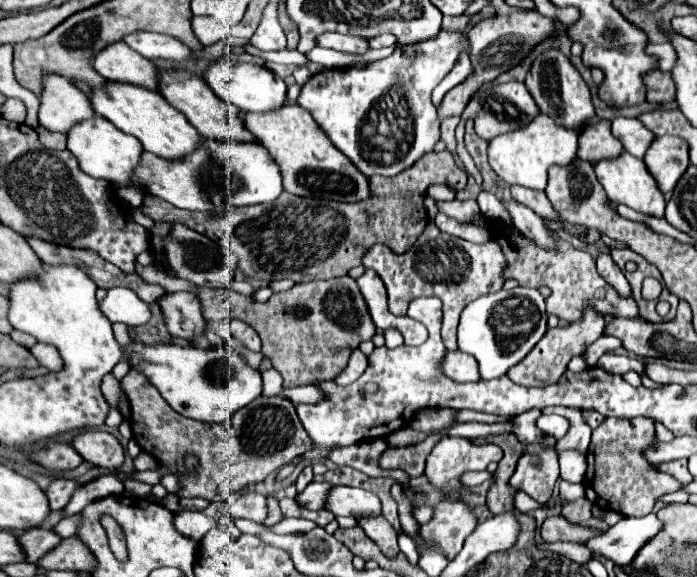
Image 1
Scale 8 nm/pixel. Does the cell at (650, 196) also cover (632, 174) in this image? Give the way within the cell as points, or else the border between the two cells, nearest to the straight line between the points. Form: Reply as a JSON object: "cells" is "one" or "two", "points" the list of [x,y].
{"cells":"one","points":[[641,184]]}

